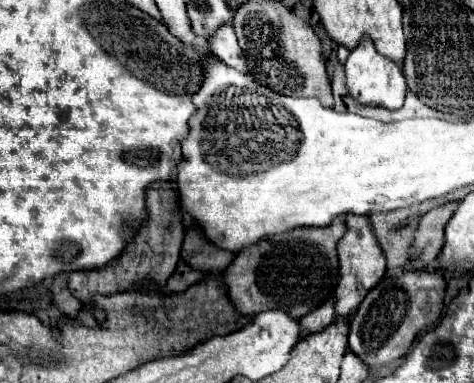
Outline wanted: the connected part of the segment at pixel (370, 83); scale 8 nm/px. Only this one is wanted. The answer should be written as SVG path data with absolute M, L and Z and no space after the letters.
M365 36L355 50L351 50L347 62L345 62L345 84L349 94L359 104L371 104L371 106L383 106L389 110L399 110L405 102L407 94L407 80L401 72L401 68L391 62L389 58L383 58L373 42Z

